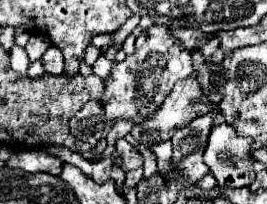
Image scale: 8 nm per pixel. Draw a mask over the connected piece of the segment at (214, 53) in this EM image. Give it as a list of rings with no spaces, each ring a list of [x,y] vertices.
[[[217,38],[205,42],[203,46],[199,46],[199,52],[203,54],[205,62],[215,62],[215,64],[217,64],[217,62],[223,60],[223,52],[221,52],[221,48],[219,48],[219,40],[217,40]]]

